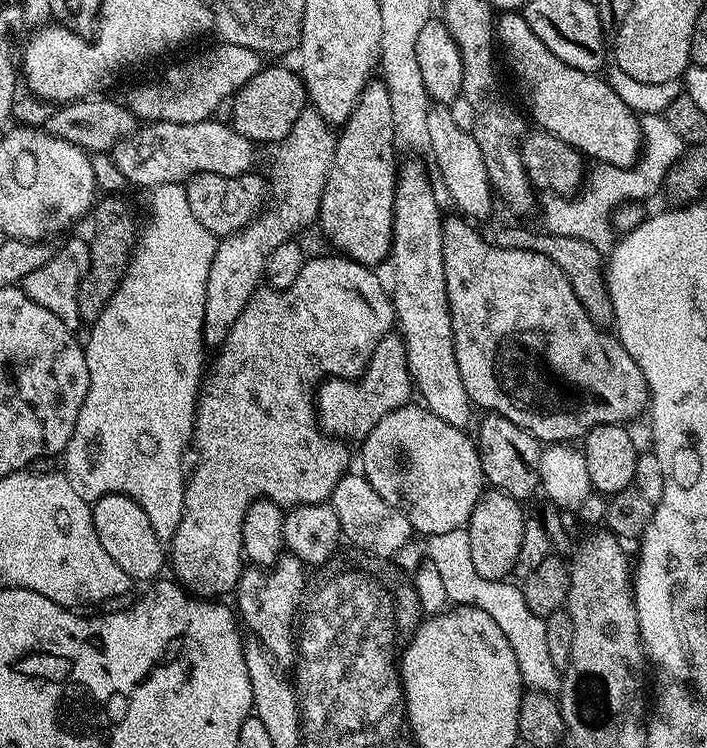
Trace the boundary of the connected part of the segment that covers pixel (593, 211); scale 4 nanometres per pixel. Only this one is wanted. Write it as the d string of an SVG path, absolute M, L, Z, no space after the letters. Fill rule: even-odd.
M645 115L640 121L640 135L642 137L642 151L638 163L631 168L614 167L613 164L599 163L593 171L589 171L581 198L567 198L550 196L544 204L545 231L554 235L572 236L586 240L601 252L611 251L616 234L610 228L610 214L624 200L644 200L656 191L665 187L668 172L676 161L684 155L686 145L674 130L670 130L670 122L664 120L663 115Z

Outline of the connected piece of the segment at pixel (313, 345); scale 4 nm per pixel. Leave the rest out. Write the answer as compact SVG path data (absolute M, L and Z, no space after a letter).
M332 254L336 256L320 256L317 260L309 259L307 263L304 265L304 269L302 270L302 274L298 279L294 282L294 286L292 288L283 289L283 291L277 290L271 286L264 286L257 290L256 293L252 295L250 298L250 302L246 306L246 310L242 310L242 314L238 316L234 326L228 337L224 339L223 344L219 345L218 351L220 352L216 356L216 361L211 361L210 371L207 373L206 379L202 384L202 391L200 394L200 399L196 401L196 431L194 433L194 452L196 448L196 465L191 465L190 475L186 480L186 489L184 492L184 514L182 516L182 522L175 535L172 536L170 541L170 568L173 568L176 571L175 579L179 581L181 585L191 595L197 598L224 598L224 595L235 593L239 583L240 576L243 575L245 567L246 567L246 557L244 554L244 543L242 542L242 528L244 525L244 519L246 518L246 514L248 513L248 508L255 503L256 500L272 500L275 504L281 506L295 506L297 504L322 504L325 503L331 497L332 491L336 486L338 486L338 482L343 478L344 475L349 471L348 468L348 448L347 443L341 442L339 439L329 438L324 434L318 427L317 423L317 413L314 411L314 397L317 393L317 385L320 384L327 377L349 377L356 378L361 375L361 373L366 368L367 364L371 361L371 355L374 354L375 347L378 346L378 342L381 342L384 336L387 336L388 333L391 333L394 328L394 313L392 310L392 298L389 292L389 289L384 288L384 284L379 280L378 277L375 276L373 269L369 267L367 264L359 264L356 260L349 260L347 256L343 254Z

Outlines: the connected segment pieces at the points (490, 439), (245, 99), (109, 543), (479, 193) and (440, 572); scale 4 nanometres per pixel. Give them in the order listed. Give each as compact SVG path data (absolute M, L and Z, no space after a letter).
M488 414L480 424L478 447L480 465L484 470L485 481L495 491L505 492L515 500L527 502L540 488L541 441L535 440L522 426L510 422L510 418Z
M266 66L236 93L230 104L230 123L238 134L257 145L275 145L282 142L290 134L290 130L294 130L294 122L298 122L298 118L309 104L308 90L304 87L299 71L292 69L291 72L288 68Z
M106 494L92 504L92 521L98 542L102 542L102 550L106 550L106 554L110 554L110 558L114 558L134 582L155 581L161 575L159 572L166 568L165 545L154 534L154 526L138 502L128 496Z
M433 103L426 114L426 148L432 151L436 159L436 168L440 171L440 180L448 191L450 199L456 203L455 211L459 215L472 222L481 222L492 212L492 200L494 201L494 189L486 162L482 158L482 149L472 137L471 132L462 130L454 122L449 105Z
M459 528L438 534L427 539L428 556L436 570L440 584L453 605L474 605L493 618L501 627L510 648L518 661L520 675L525 687L531 691L557 695L562 683L562 674L556 669L547 653L546 626L543 617L534 614L526 606L523 589L508 580L492 580L482 578L470 560L470 540L467 529Z

